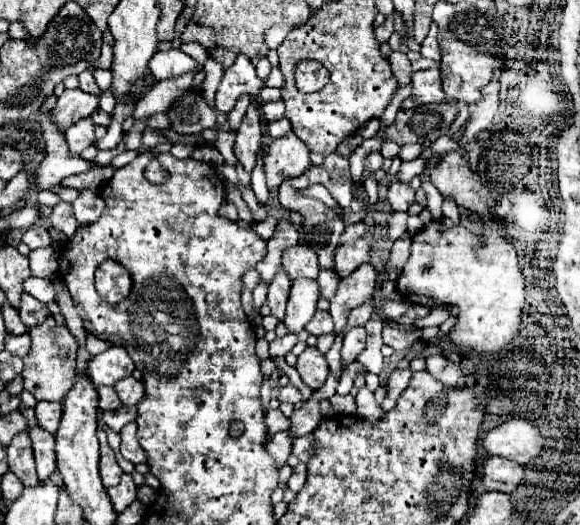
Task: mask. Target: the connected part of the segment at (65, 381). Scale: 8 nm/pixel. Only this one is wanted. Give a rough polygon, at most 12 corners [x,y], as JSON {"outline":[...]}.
{"outline":[[53,317],[29,329],[23,389],[61,401],[78,344]]}

